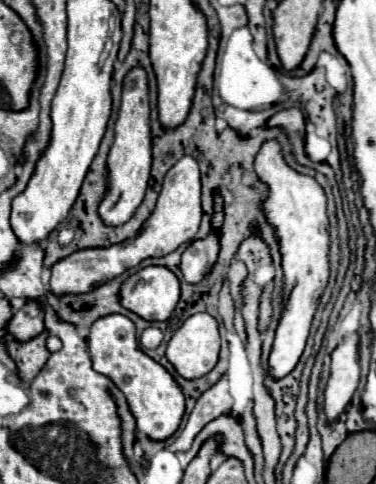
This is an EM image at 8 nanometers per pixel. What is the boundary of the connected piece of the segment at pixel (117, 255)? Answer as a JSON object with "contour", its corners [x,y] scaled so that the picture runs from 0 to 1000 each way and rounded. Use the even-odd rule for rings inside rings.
{"contour":[[[487,322],[439,364],[434,388],[418,409],[418,426],[396,455],[380,463],[370,488],[306,504],[290,512],[237,512],[215,521],[194,521],[189,529],[157,537],[136,554],[136,599],[141,607],[221,607],[247,599],[253,591],[327,566],[343,554],[359,554],[375,537],[402,529],[439,529],[460,521],[471,508],[513,496],[529,475],[540,450],[535,434],[535,372],[529,372],[529,343],[508,322]]]}

